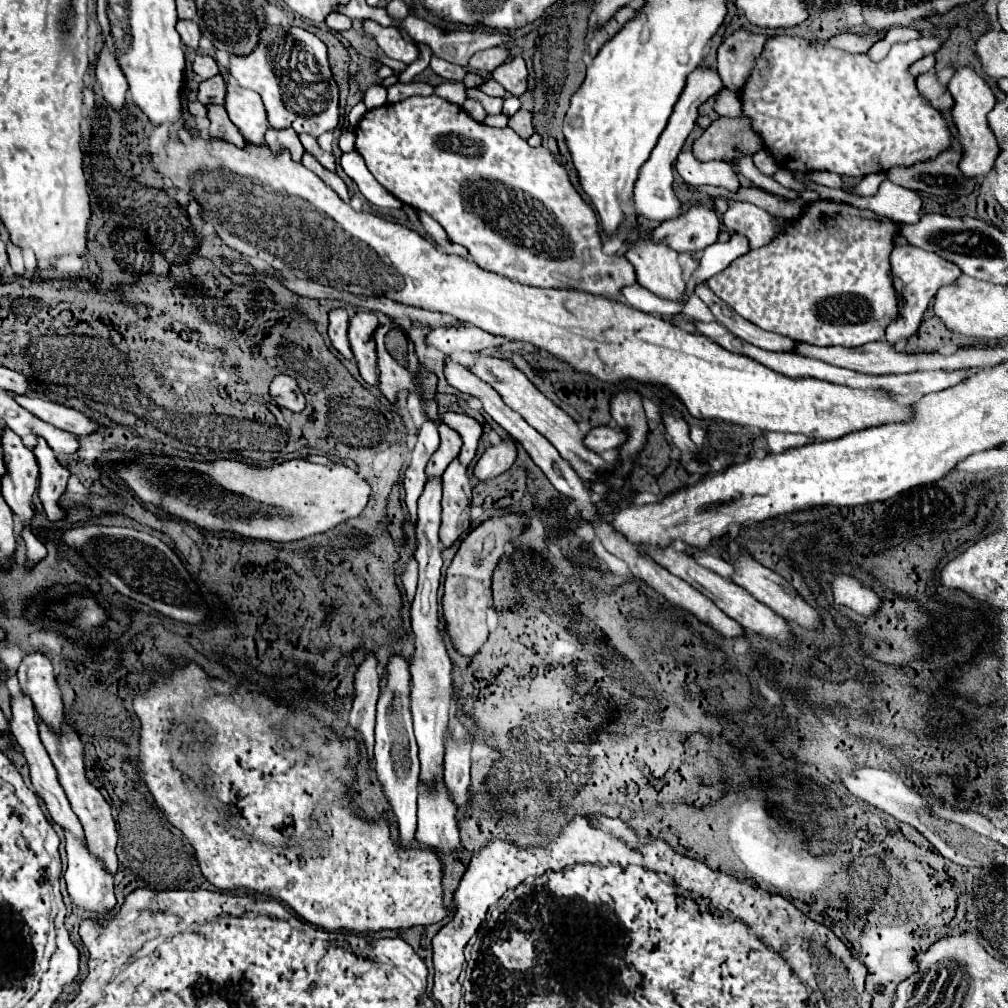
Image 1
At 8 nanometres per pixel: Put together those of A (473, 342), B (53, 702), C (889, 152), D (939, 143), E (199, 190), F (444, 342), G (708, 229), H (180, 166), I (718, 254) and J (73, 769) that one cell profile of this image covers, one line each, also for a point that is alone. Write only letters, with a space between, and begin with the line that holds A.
A F
B
C D
E H
G
I
J

